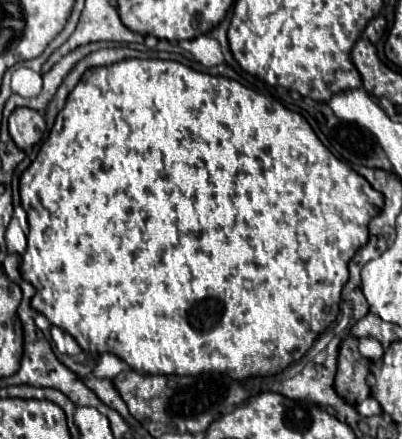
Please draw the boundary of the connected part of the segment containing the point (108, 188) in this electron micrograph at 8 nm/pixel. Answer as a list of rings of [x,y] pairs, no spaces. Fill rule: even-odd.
[[[124,59],[106,67],[94,67],[88,69],[82,77],[82,81],[74,87],[74,91],[68,95],[66,107],[58,113],[56,123],[48,135],[48,139],[44,141],[38,159],[30,165],[30,169],[22,175],[20,179],[20,197],[22,197],[22,207],[28,213],[28,247],[26,253],[22,255],[22,277],[26,281],[30,281],[36,287],[36,297],[32,299],[32,307],[40,313],[46,315],[46,319],[64,329],[66,333],[70,333],[82,347],[82,351],[86,353],[104,353],[104,351],[112,351],[116,357],[120,357],[122,361],[126,361],[132,369],[136,371],[144,371],[150,375],[194,375],[194,373],[204,373],[204,371],[216,371],[216,373],[226,373],[228,377],[234,377],[236,381],[246,381],[250,377],[268,377],[268,375],[278,375],[282,369],[286,369],[286,365],[298,361],[298,357],[302,357],[310,345],[314,345],[314,341],[336,321],[338,317],[338,305],[340,305],[340,293],[342,287],[348,281],[348,261],[354,257],[354,253],[368,243],[368,223],[374,215],[378,215],[384,207],[384,197],[382,193],[378,193],[362,175],[358,175],[356,171],[352,171],[346,163],[342,163],[340,159],[336,159],[324,145],[322,141],[316,137],[316,133],[312,131],[312,127],[308,125],[308,121],[300,115],[294,113],[290,109],[286,109],[282,103],[278,103],[272,97],[266,97],[262,93],[256,93],[252,89],[246,89],[244,85],[240,85],[238,81],[226,79],[226,77],[214,77],[208,73],[198,73],[178,61],[166,61],[166,59]]]

